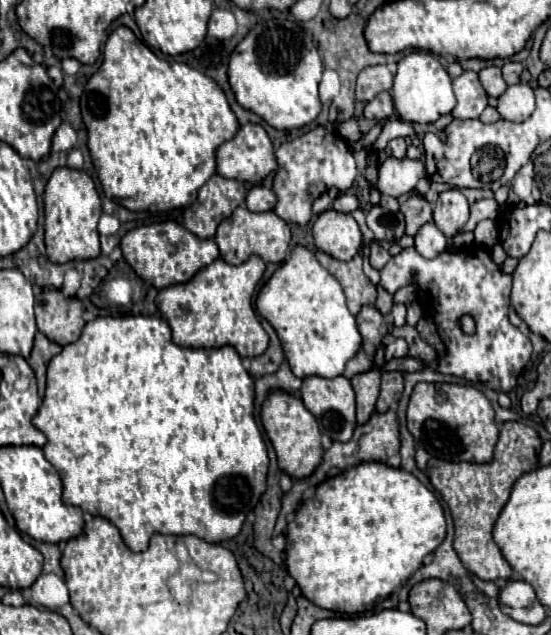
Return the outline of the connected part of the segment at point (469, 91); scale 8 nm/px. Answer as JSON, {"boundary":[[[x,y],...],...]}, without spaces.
{"boundary":[[[463,72],[453,80],[457,106],[453,108],[455,118],[479,118],[487,108],[487,94],[479,82],[477,72]]]}

